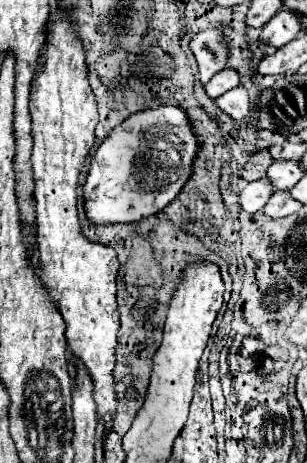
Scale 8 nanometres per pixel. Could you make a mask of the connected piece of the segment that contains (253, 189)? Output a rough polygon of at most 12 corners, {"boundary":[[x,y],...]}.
{"boundary":[[268,181],[246,183],[238,205],[256,213],[268,201]]}

